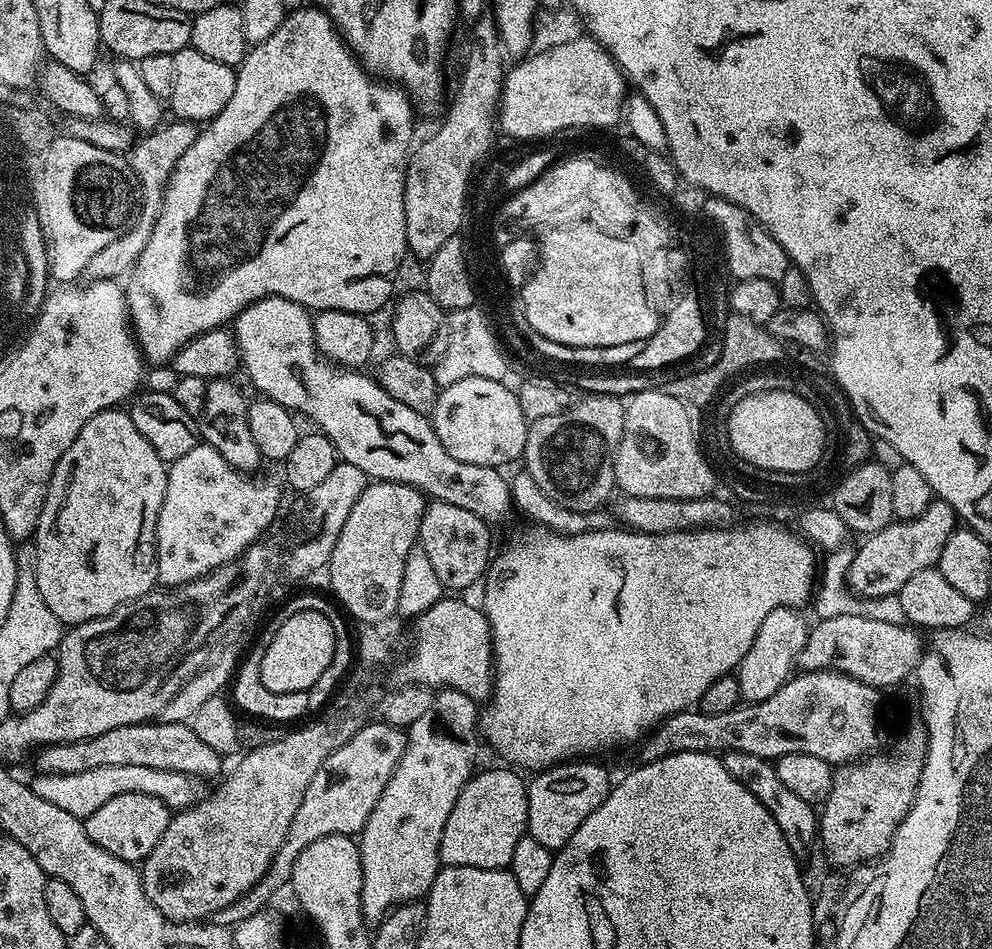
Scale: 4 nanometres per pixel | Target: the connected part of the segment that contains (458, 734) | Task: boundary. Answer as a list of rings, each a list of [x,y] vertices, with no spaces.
[[[457,688],[437,691],[430,702],[430,710],[407,729],[404,753],[396,763],[390,782],[378,798],[378,806],[370,814],[364,829],[358,833],[362,862],[362,914],[369,925],[375,926],[399,904],[410,904],[427,897],[434,878],[441,870],[440,843],[446,818],[458,802],[458,794],[468,777],[473,775],[478,740],[478,704]]]

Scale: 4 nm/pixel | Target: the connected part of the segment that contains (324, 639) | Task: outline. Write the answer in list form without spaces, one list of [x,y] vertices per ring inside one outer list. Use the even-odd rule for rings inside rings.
[[[308,609],[291,615],[266,646],[260,664],[263,685],[281,694],[287,691],[308,691],[334,658],[335,640],[335,628],[326,614]]]

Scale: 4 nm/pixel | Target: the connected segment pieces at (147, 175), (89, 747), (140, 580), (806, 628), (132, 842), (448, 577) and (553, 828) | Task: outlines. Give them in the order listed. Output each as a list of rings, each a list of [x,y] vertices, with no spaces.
[[[173,119],[172,124],[168,123],[161,123],[160,127],[143,133],[132,145],[130,167],[134,173],[135,183],[138,185],[138,211],[121,236],[114,238],[114,242],[110,242],[110,246],[98,250],[98,254],[94,254],[94,258],[90,258],[90,262],[86,262],[84,276],[89,281],[119,281],[121,278],[127,277],[135,268],[142,250],[146,250],[146,242],[150,242],[154,222],[158,222],[158,214],[162,210],[164,201],[164,191],[168,189],[174,168],[178,166],[178,158],[182,158],[182,154],[186,154],[186,150],[190,150],[190,146],[194,146],[198,135],[197,125],[193,121]]]
[[[145,722],[130,726],[114,726],[106,734],[98,734],[89,740],[69,744],[49,744],[35,753],[34,760],[43,774],[66,774],[90,770],[94,766],[154,766],[154,770],[174,770],[191,776],[207,778],[219,770],[220,757],[192,729],[191,723],[165,724]]]
[[[115,407],[94,414],[94,418],[90,418],[90,422],[86,422],[86,426],[82,426],[82,430],[78,430],[78,438],[74,438],[74,442],[70,442],[70,450],[66,450],[66,454],[62,454],[62,458],[56,463],[56,469],[50,478],[50,486],[46,490],[46,502],[42,506],[42,514],[38,518],[34,537],[34,563],[38,578],[38,594],[42,594],[46,606],[50,606],[50,610],[54,610],[60,623],[65,626],[85,624],[94,618],[102,618],[106,614],[118,610],[118,606],[147,596],[158,584],[156,579],[156,523],[166,494],[168,470],[166,462],[162,458],[158,458],[154,446],[150,446],[150,442],[146,442],[146,438],[142,438],[142,434],[138,434],[138,426],[134,426],[131,415],[127,411],[120,411],[124,410]]]
[[[775,608],[762,618],[762,626],[758,626],[758,634],[735,673],[740,683],[740,695],[747,703],[757,704],[770,698],[770,694],[774,694],[793,675],[792,664],[794,668],[799,661],[810,631],[809,621],[804,621],[802,613],[795,608]]]
[[[118,794],[118,798],[110,798],[106,806],[88,816],[84,829],[90,842],[102,846],[102,850],[110,850],[110,854],[129,862],[143,862],[154,846],[158,846],[169,819],[170,810],[158,798],[146,794]]]
[[[433,499],[424,509],[418,546],[426,550],[432,569],[446,590],[460,594],[471,584],[479,585],[494,555],[489,521],[482,519],[462,506],[450,506],[450,502]]]
[[[588,758],[579,762],[565,762],[535,773],[528,785],[528,830],[527,835],[533,836],[542,846],[553,850],[564,848],[574,838],[574,830],[602,806],[608,797],[610,779],[608,772],[600,764],[591,764]]]

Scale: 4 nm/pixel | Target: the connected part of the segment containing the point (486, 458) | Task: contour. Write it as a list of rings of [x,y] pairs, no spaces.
[[[466,377],[453,385],[441,387],[440,396],[432,407],[430,419],[432,428],[438,434],[438,442],[458,462],[470,462],[474,466],[490,466],[500,468],[511,460],[519,461],[524,455],[526,434],[530,421],[522,414],[522,406],[518,402],[516,392],[507,388],[504,382],[491,381],[482,377]]]

